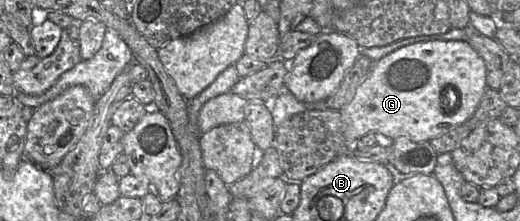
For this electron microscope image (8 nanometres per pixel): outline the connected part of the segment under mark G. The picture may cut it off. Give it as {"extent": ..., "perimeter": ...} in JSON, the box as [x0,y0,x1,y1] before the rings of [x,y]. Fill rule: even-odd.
{"extent":[339,41,487,154],"perimeter":[[[466,41],[420,42],[399,48],[374,63],[352,100],[339,110],[349,154],[358,150],[357,140],[368,133],[430,142],[468,121],[487,89],[485,63]],[[452,90],[458,101],[447,107],[444,96],[455,96]]]}

